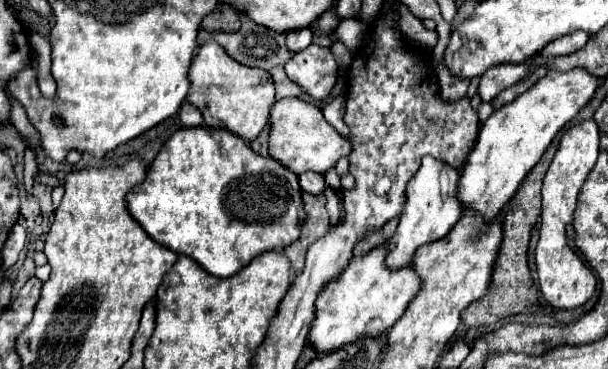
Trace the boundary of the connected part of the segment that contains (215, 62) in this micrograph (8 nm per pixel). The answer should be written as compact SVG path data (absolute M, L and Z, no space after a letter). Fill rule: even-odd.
M206 41L200 47L190 65L192 85L188 101L200 109L208 127L226 127L244 141L254 141L268 125L272 105L276 103L276 87L272 77L264 69L246 67L234 61L216 41Z

